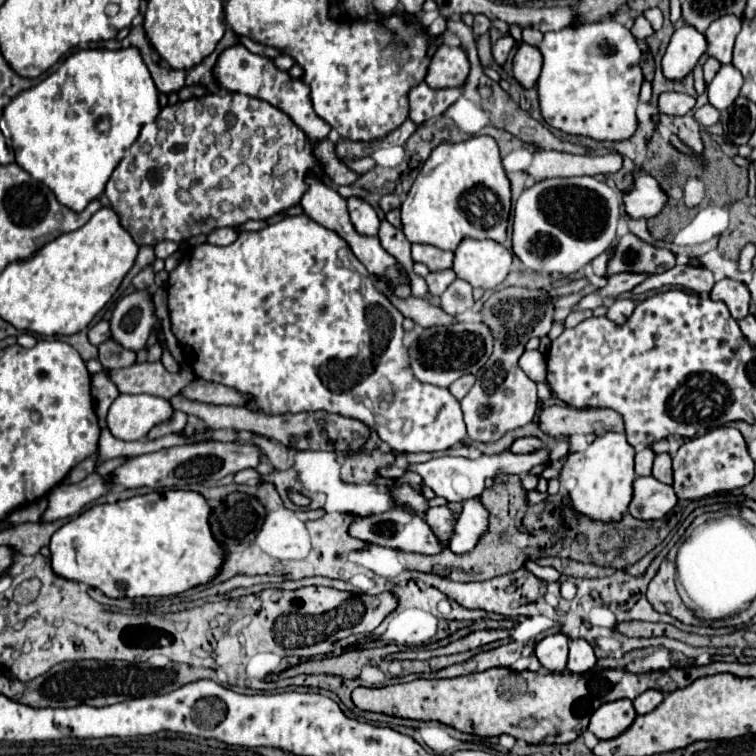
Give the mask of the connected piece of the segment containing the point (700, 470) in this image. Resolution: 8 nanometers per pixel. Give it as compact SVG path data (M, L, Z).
M715 428L705 436L687 440L673 456L673 488L681 500L699 500L715 492L743 488L753 480L753 460L737 428Z

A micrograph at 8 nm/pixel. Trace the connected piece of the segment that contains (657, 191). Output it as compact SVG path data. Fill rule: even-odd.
M635 172L633 182L635 182L633 190L629 190L627 196L623 198L627 214L633 218L657 216L667 202L667 196L657 184L657 180L653 180L645 172Z

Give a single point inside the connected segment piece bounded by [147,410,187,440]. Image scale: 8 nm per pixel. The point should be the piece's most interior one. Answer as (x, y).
(179, 421)

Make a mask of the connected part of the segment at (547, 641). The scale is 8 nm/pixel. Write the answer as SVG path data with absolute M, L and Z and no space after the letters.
M551 634L537 644L535 656L545 670L563 672L567 666L567 646L569 638L565 634Z

